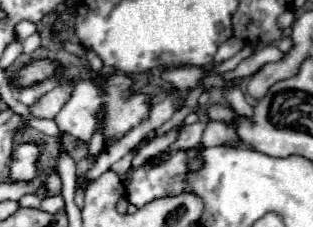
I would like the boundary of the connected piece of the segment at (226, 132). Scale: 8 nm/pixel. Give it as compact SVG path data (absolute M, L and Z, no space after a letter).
M207 122L205 134L203 134L203 142L201 146L219 146L225 142L239 142L235 128L231 124L223 124L223 122Z

